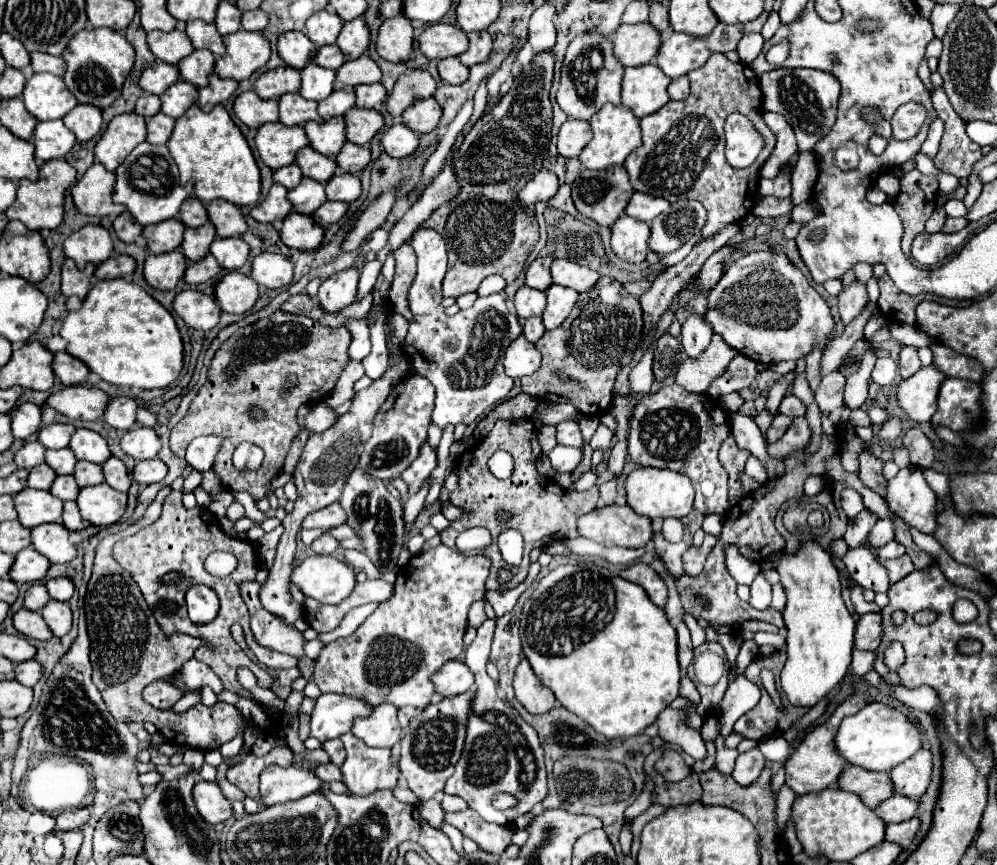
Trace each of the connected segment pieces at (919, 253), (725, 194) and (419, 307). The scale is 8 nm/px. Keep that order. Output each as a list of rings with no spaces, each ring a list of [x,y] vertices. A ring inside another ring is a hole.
[[[970,222],[964,230],[960,230],[956,234],[922,232],[916,236],[916,240],[912,244],[912,256],[920,264],[938,264],[940,260],[954,254],[960,248],[960,244],[968,238],[968,234],[974,232],[978,226],[980,226],[978,222]]]
[[[712,54],[708,62],[688,72],[690,96],[684,100],[670,100],[662,110],[640,120],[642,146],[634,150],[624,168],[636,192],[662,196],[670,202],[678,198],[692,198],[702,202],[708,210],[708,222],[700,238],[712,238],[724,226],[736,224],[746,218],[754,208],[758,170],[770,156],[776,136],[762,120],[762,92],[758,76],[748,64],[730,62],[724,54]],[[732,112],[744,114],[764,136],[766,146],[758,160],[744,168],[732,168],[724,158],[724,122]]]
[[[418,226],[410,238],[410,246],[418,256],[418,274],[410,286],[414,322],[410,322],[404,352],[414,372],[428,378],[436,388],[432,422],[441,429],[448,424],[470,424],[510,392],[512,378],[504,374],[502,360],[510,342],[520,336],[522,326],[502,292],[478,298],[472,308],[448,316],[442,306],[442,278],[446,274],[444,240],[438,232]]]

